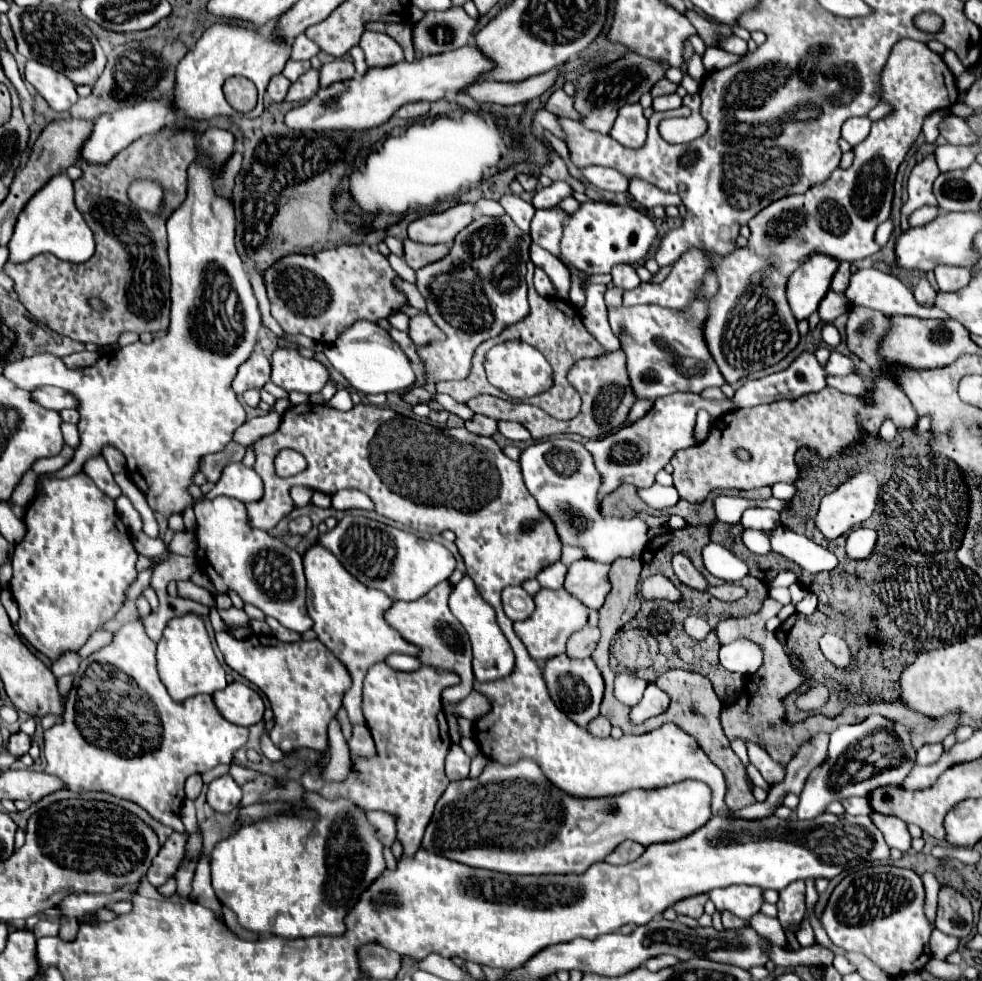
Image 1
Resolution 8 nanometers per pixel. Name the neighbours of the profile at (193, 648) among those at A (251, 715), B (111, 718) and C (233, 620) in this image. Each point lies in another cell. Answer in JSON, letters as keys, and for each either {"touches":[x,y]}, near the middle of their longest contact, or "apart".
{"A":{"touches":[222,688]},"B":{"touches":[166,686]},"C":"apart"}

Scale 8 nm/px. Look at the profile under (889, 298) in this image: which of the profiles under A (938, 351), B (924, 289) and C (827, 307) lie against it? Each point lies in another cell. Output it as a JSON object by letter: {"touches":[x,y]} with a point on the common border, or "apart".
{"A":{"touches":[921,318]},"B":{"touches":[920,302]},"C":{"touches":[847,299]}}

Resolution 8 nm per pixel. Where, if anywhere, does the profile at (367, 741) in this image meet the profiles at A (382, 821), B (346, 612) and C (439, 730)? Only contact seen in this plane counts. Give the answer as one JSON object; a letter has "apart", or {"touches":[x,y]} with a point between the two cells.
{"A":"apart","B":{"touches":[358,723]},"C":{"touches":[373,742]}}

